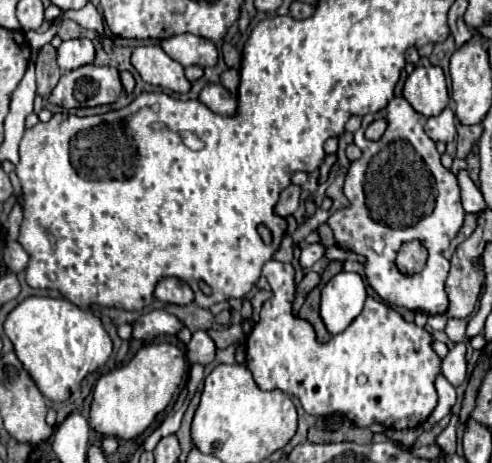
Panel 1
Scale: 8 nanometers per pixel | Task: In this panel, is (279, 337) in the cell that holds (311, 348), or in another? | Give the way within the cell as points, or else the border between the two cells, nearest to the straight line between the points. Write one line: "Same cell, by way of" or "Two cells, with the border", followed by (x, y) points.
Same cell, by way of (295, 348)

